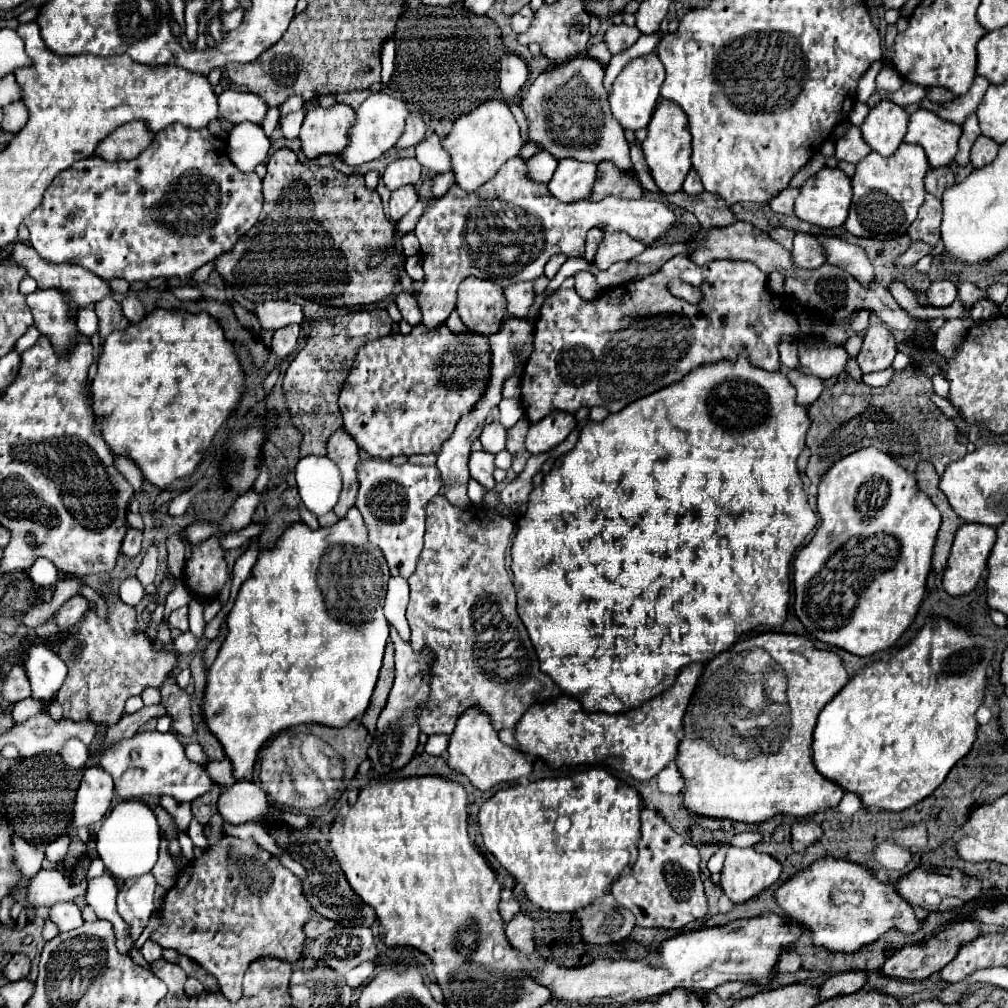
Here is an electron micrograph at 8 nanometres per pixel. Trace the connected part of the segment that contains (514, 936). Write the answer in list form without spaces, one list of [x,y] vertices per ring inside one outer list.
[[[517,913],[505,929],[505,935],[513,949],[521,951],[523,955],[531,955],[535,951],[535,933],[533,933],[533,921],[525,917],[523,913]]]

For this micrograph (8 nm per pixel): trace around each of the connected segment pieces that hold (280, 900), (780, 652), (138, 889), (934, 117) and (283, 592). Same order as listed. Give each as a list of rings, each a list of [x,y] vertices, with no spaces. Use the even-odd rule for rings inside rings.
[[[223,835],[221,841],[205,851],[199,861],[189,861],[179,871],[177,883],[167,893],[161,913],[165,923],[151,935],[151,939],[161,947],[171,947],[181,955],[195,959],[203,969],[217,977],[223,995],[227,995],[229,1001],[237,1001],[241,997],[243,973],[255,959],[275,957],[287,963],[295,963],[301,957],[305,945],[303,925],[309,921],[313,909],[303,893],[299,877],[295,877],[285,867],[281,871],[275,855],[265,851],[253,839],[243,841],[231,835]]]
[[[769,631],[751,639],[751,645],[763,647],[785,669],[789,689],[787,689],[787,681],[783,681],[783,669],[779,669],[779,665],[775,665],[775,661],[771,661],[767,653],[751,651],[747,655],[743,653],[743,661],[739,661],[737,677],[733,681],[725,681],[725,685],[713,687],[715,691],[707,695],[699,691],[699,699],[689,705],[691,713],[685,715],[685,723],[683,723],[685,733],[677,755],[677,765],[685,775],[685,789],[683,789],[685,807],[699,815],[721,817],[721,819],[725,817],[743,823],[763,823],[777,813],[789,813],[797,819],[805,819],[813,815],[817,809],[837,807],[845,791],[815,769],[813,757],[809,753],[809,745],[813,741],[817,715],[849,681],[845,663],[835,651],[815,649],[806,635]],[[787,699],[789,699],[789,715],[791,715],[789,733],[781,735],[783,737],[781,741],[765,741],[763,727],[767,723],[763,721],[763,717],[769,713],[779,713],[783,707],[787,707]]]
[[[151,873],[137,877],[135,881],[125,881],[123,889],[117,897],[119,915],[131,925],[131,935],[137,939],[141,931],[147,927],[147,919],[153,913],[153,893],[155,893],[157,881]]]
[[[919,107],[909,117],[905,143],[921,145],[927,153],[931,167],[949,165],[957,153],[957,141],[961,137],[961,125],[939,119],[937,113]]]
[[[351,507],[333,527],[319,527],[317,531],[303,523],[291,523],[271,549],[259,553],[257,563],[249,579],[241,585],[227,617],[227,637],[215,663],[207,671],[203,701],[205,723],[231,759],[233,775],[237,779],[243,779],[253,771],[259,749],[277,733],[303,723],[343,727],[367,711],[389,639],[389,623],[383,617],[387,581],[387,563],[379,549],[369,545],[367,529],[357,507]],[[331,583],[365,583],[369,619],[361,623],[335,619],[327,609],[323,591],[323,587]]]

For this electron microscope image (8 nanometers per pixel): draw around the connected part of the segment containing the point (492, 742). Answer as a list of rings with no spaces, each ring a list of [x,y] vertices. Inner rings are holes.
[[[475,707],[467,709],[459,717],[459,721],[455,725],[455,731],[449,737],[447,753],[449,753],[447,763],[453,769],[457,769],[463,775],[467,775],[469,781],[477,789],[481,789],[481,791],[487,791],[487,789],[491,789],[497,783],[525,779],[533,771],[533,765],[529,763],[529,759],[527,759],[525,753],[521,753],[521,751],[505,745],[499,739],[499,733],[497,733],[497,729],[491,723],[491,715],[485,713],[485,711],[481,711],[481,709],[475,709]]]

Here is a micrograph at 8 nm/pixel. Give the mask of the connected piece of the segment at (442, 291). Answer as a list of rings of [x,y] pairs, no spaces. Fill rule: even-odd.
[[[523,157],[507,161],[491,181],[473,193],[465,193],[459,185],[453,185],[443,197],[433,197],[433,179],[423,179],[419,199],[427,203],[427,209],[413,231],[421,243],[425,271],[425,283],[417,289],[423,325],[437,327],[445,323],[455,307],[457,287],[469,275],[491,279],[501,287],[517,281],[535,281],[543,275],[543,267],[551,255],[565,253],[567,257],[581,257],[585,251],[585,235],[591,227],[625,231],[649,245],[665,235],[667,227],[675,223],[673,211],[663,201],[649,197],[605,197],[603,201],[587,197],[573,203],[557,201],[547,183],[529,179],[527,161],[529,159]]]

